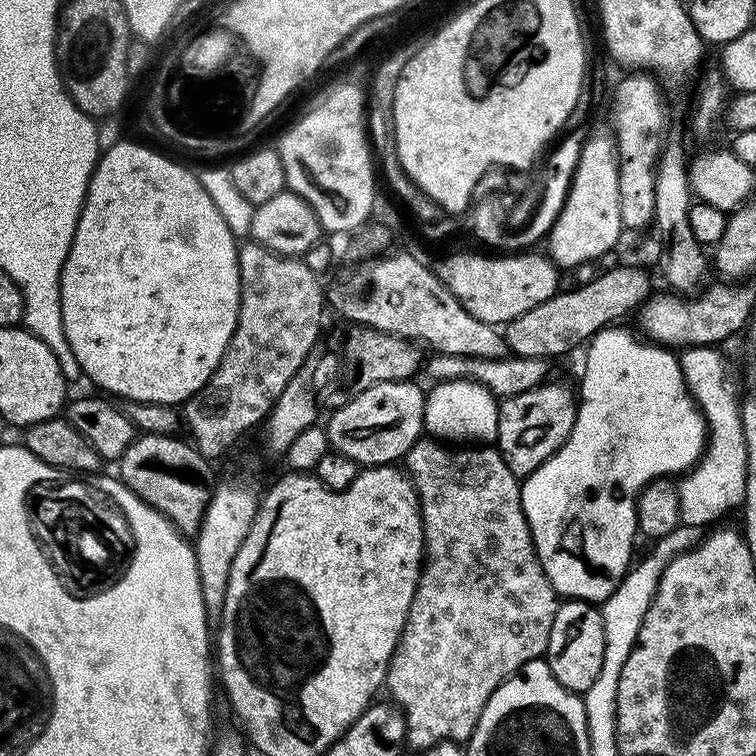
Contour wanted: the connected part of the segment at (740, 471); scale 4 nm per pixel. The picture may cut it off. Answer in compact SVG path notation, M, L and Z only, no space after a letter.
M696 345L681 349L677 355L688 393L694 402L706 402L704 413L708 419L709 436L704 453L677 485L681 525L700 529L720 519L729 507L741 507L745 496L747 449L742 431L740 392L729 362L718 351L713 345Z

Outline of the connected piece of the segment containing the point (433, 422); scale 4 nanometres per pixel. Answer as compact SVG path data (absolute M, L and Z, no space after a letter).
M442 380L431 385L424 398L424 430L441 442L492 442L498 434L497 397L473 380Z

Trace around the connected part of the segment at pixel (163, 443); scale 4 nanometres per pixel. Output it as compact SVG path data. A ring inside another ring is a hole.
M137 435L119 458L118 476L132 493L158 509L179 529L181 535L190 538L203 524L212 497L213 467L195 445L180 439L168 435Z

